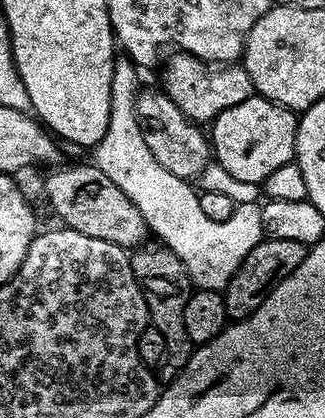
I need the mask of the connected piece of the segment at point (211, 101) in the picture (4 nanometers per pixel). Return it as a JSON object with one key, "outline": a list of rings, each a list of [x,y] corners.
{"outline":[[[174,53],[167,61],[162,83],[166,95],[199,125],[209,124],[224,109],[232,109],[232,105],[240,105],[240,101],[248,101],[255,94],[248,73],[240,65],[211,65],[185,53]]]}

